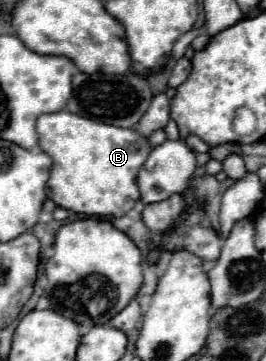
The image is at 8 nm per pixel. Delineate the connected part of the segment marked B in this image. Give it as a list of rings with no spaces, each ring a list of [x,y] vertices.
[[[70,111],[40,115],[36,121],[40,147],[52,157],[48,179],[48,199],[58,207],[82,215],[122,217],[140,199],[136,175],[144,165],[152,145],[136,129],[120,129],[100,121],[80,117]]]

